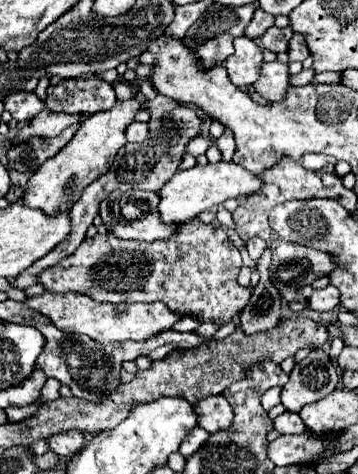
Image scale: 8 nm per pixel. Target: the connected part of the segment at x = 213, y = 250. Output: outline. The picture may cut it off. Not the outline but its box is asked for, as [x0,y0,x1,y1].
[39,219,251,325]

